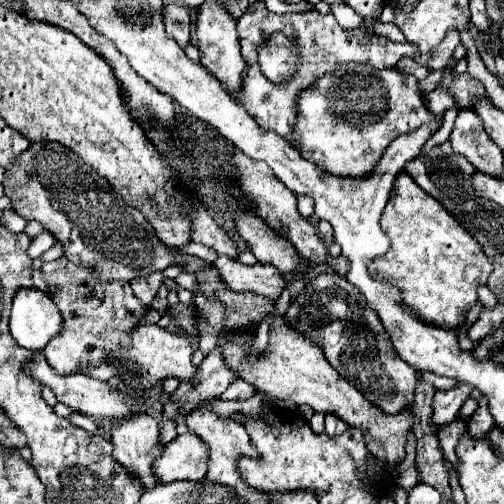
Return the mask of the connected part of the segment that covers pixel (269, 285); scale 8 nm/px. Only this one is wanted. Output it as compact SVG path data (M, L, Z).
M218 256L214 266L220 270L224 284L236 292L256 292L270 300L278 300L278 296L286 288L284 276L270 264L258 262L254 266L246 266L238 260Z

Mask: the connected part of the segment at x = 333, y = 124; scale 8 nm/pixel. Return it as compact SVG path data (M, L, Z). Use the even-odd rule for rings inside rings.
M354 62L340 64L334 72L318 78L296 100L296 126L292 136L302 158L334 176L362 178L370 174L394 138L434 120L416 84L418 80L414 76L398 72L398 68L376 70ZM366 114L374 114L374 120L378 116L380 122L362 118Z

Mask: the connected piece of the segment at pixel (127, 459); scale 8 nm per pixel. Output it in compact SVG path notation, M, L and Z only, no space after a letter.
M138 414L130 416L130 420L112 420L110 432L114 460L134 472L144 482L144 490L154 488L158 482L152 472L152 462L162 450L158 444L158 422L148 414Z

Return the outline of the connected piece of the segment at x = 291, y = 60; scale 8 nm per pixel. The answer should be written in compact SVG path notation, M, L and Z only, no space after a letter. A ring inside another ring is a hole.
M274 34L266 46L258 48L258 62L270 82L284 84L296 72L298 48L286 36Z

